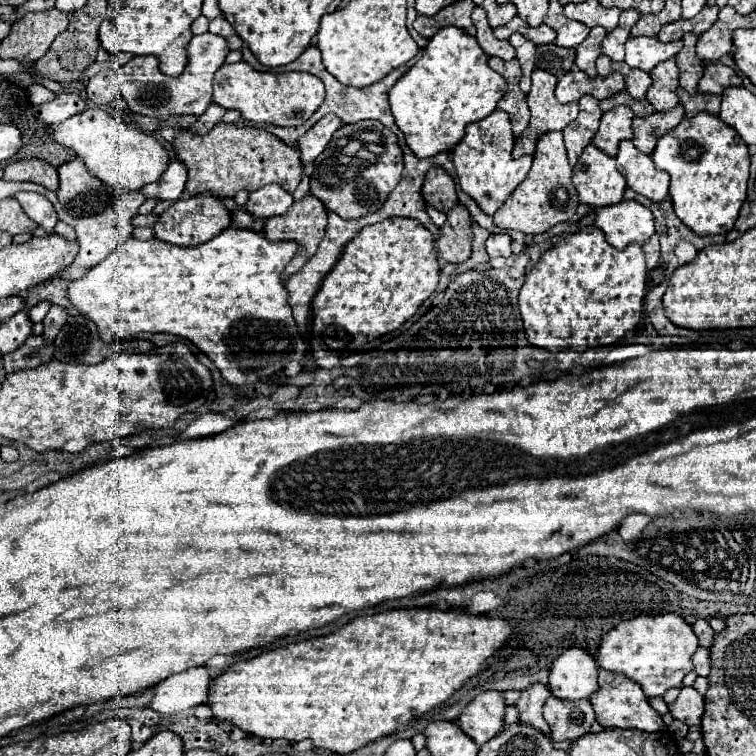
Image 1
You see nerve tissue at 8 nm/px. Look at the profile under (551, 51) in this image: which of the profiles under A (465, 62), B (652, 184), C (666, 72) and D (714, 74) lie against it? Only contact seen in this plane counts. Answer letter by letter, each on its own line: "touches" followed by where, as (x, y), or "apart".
A: apart
B: apart
C: apart
D: apart

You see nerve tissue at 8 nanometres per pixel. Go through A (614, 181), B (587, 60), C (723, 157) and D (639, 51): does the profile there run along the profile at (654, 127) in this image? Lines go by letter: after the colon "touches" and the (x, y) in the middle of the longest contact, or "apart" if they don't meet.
A: apart
B: apart
C: touches (665, 134)
D: apart

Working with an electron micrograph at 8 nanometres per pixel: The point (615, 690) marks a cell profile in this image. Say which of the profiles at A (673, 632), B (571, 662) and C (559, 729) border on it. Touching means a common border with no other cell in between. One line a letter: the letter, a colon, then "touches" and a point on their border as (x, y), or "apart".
A: touches (627, 678)
B: touches (598, 684)
C: touches (593, 709)

